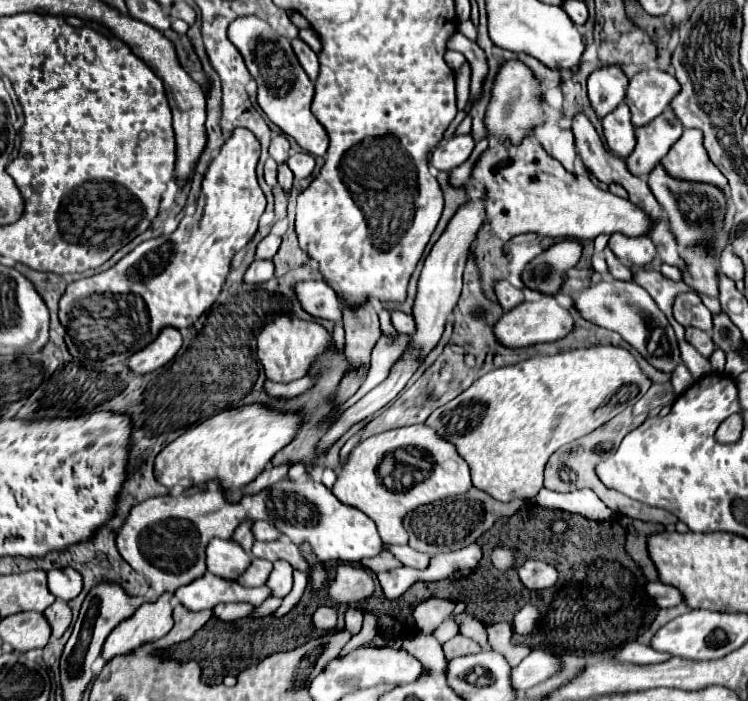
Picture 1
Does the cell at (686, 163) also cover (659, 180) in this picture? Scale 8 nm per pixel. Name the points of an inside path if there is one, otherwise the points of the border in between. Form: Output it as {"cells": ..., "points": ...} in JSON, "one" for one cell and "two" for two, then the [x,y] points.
{"cells":"two","points":[[660,164],[664,165],[664,170],[667,170],[667,173],[671,175],[672,178],[684,179],[688,182],[710,183],[712,186],[718,187]]}

